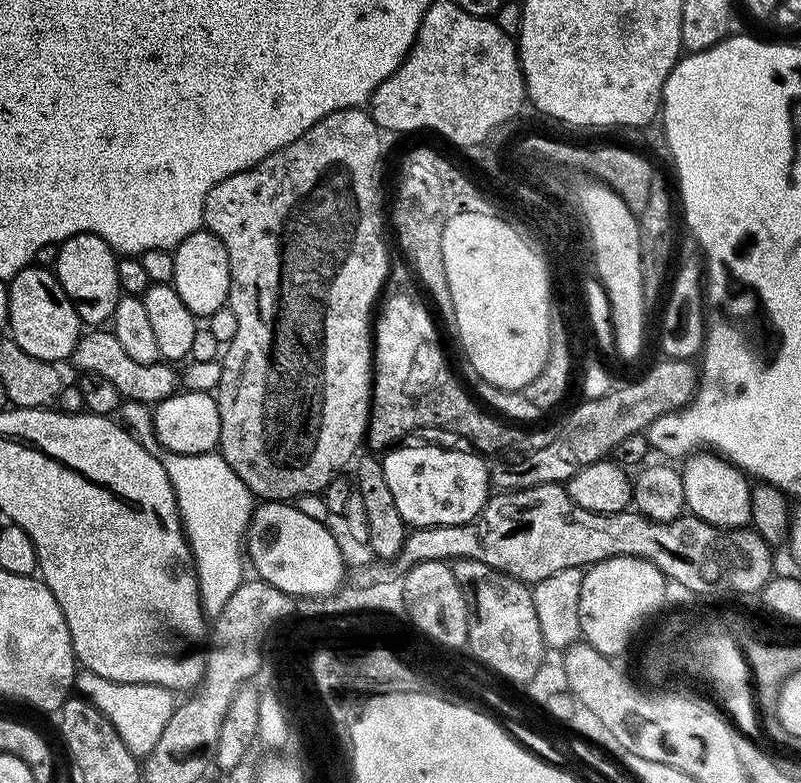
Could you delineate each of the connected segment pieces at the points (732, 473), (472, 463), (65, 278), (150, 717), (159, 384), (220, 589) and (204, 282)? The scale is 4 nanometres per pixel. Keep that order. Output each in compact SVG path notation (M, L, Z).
M697 450L683 461L684 468L679 469L684 490L684 506L691 515L702 518L719 528L742 528L751 521L751 492L753 485L741 468L736 467L731 460L711 450Z
M407 444L393 447L382 456L382 479L390 486L394 506L407 527L415 530L439 524L469 524L490 495L490 464L484 461L487 459L472 450L459 452L436 444Z
M80 232L56 249L54 271L62 290L72 300L81 321L88 326L104 326L111 321L122 295L117 253L101 236Z
M80 670L76 674L74 688L85 700L98 706L106 718L110 718L122 742L126 742L126 746L138 758L145 758L154 750L174 709L173 693L157 684L119 684L93 672Z
M111 330L85 331L72 352L70 364L76 367L77 373L93 372L105 376L125 401L134 400L139 404L155 406L173 396L178 388L178 372L172 369L175 367L171 363L147 364L130 358L130 354L126 354L126 349L118 343L118 338Z
M216 450L193 456L170 452L163 457L163 462L192 551L200 605L205 613L215 614L222 610L246 576L246 533L254 511L252 491Z
M207 230L187 236L174 249L174 274L171 285L178 290L178 298L186 302L186 310L193 312L197 318L213 316L219 308L225 307L232 289L232 267L228 265L228 252L223 242Z

